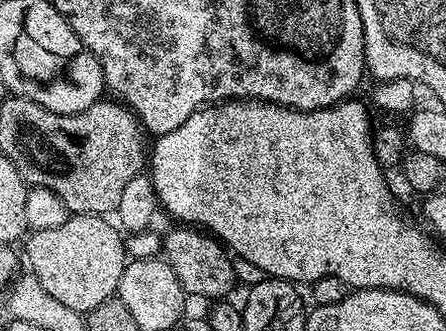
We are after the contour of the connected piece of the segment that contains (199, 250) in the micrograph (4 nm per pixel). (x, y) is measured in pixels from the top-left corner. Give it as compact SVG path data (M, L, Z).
M174 227L162 237L161 256L166 264L172 267L176 279L180 279L180 287L191 298L210 297L209 299L226 299L231 295L234 284L238 281L238 273L234 270L235 262L225 245L217 237L199 231L194 227Z

